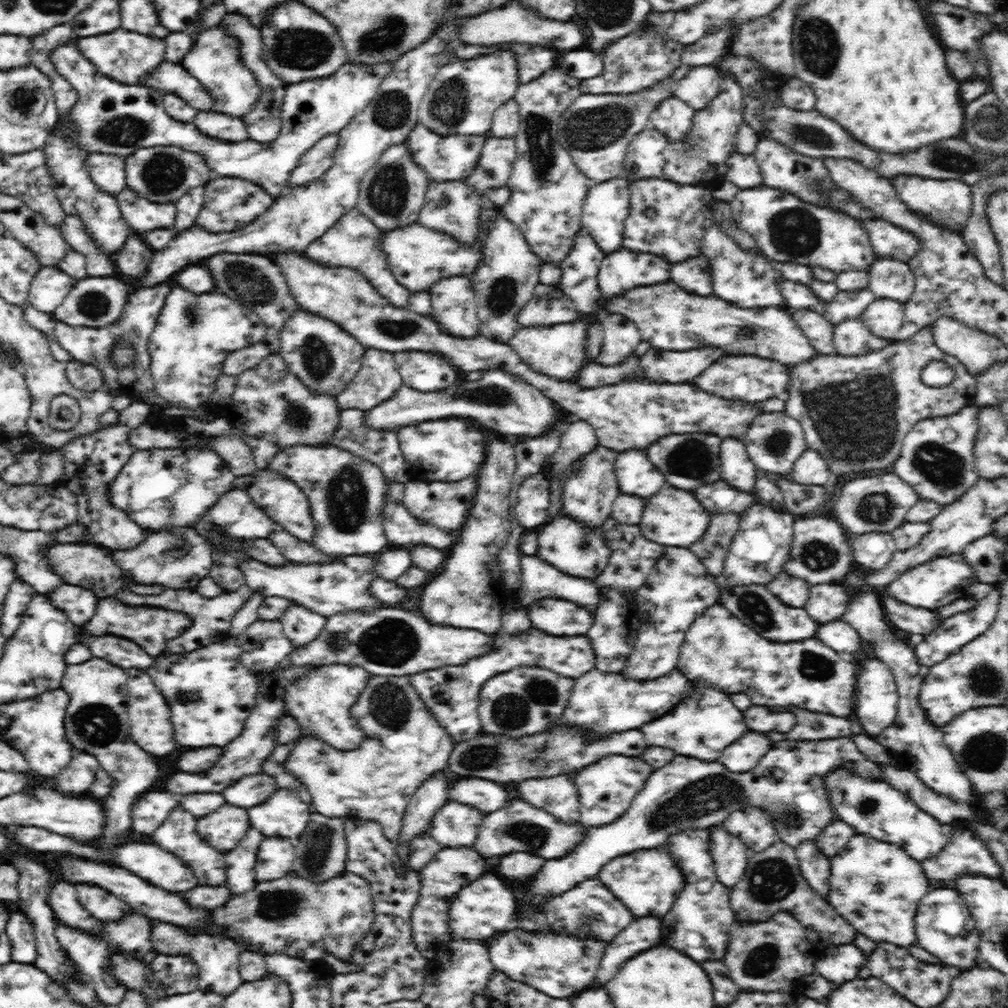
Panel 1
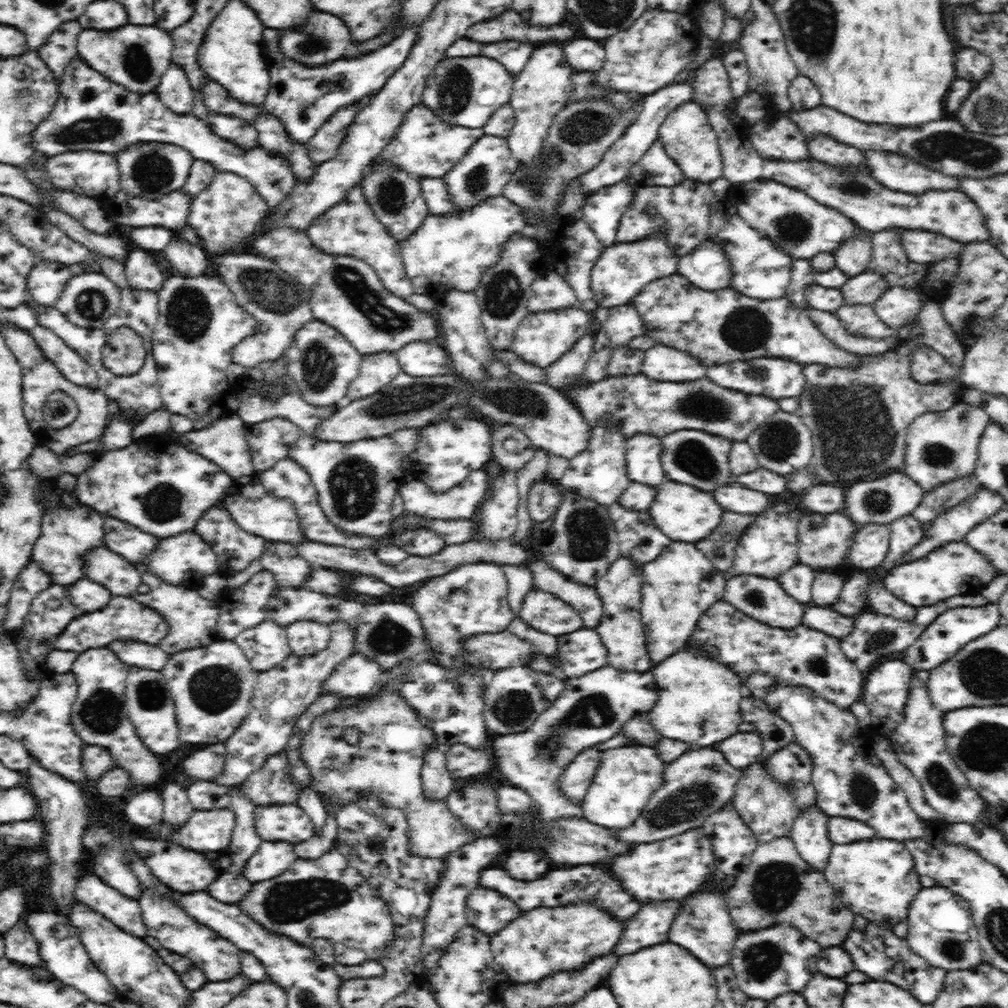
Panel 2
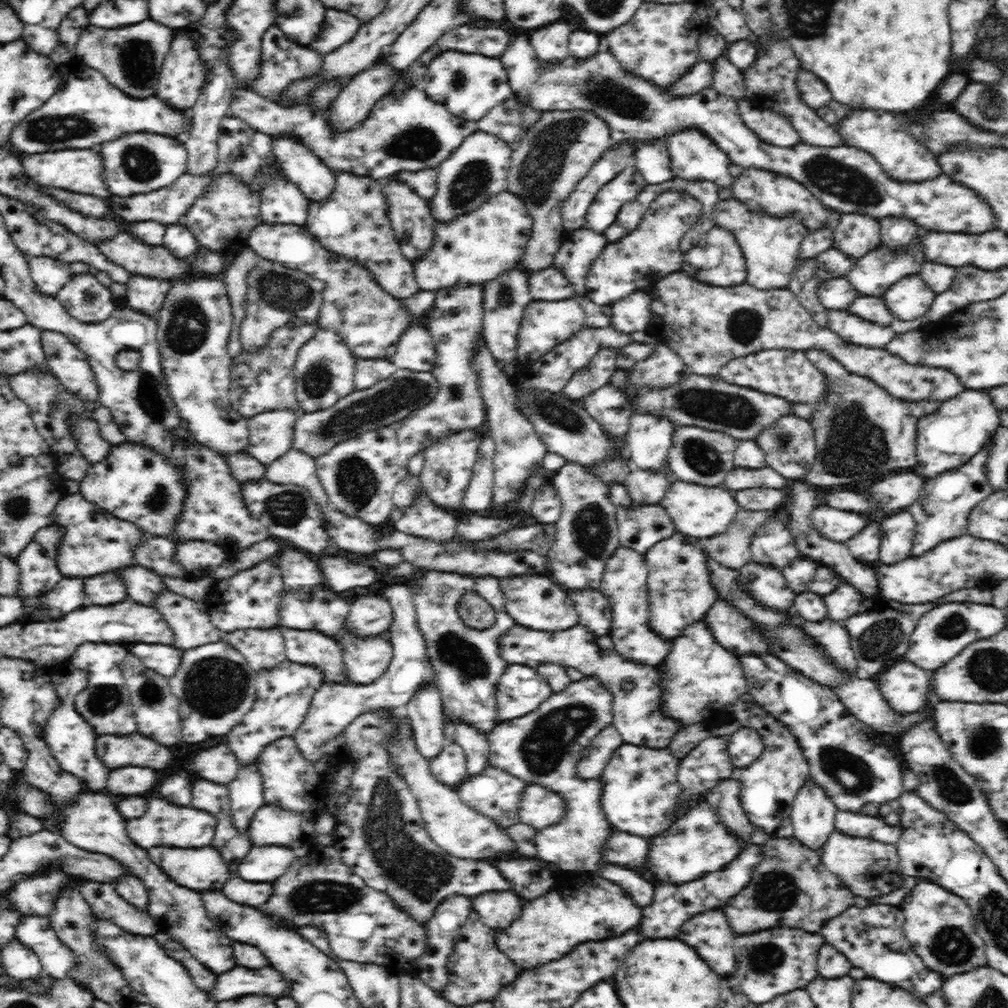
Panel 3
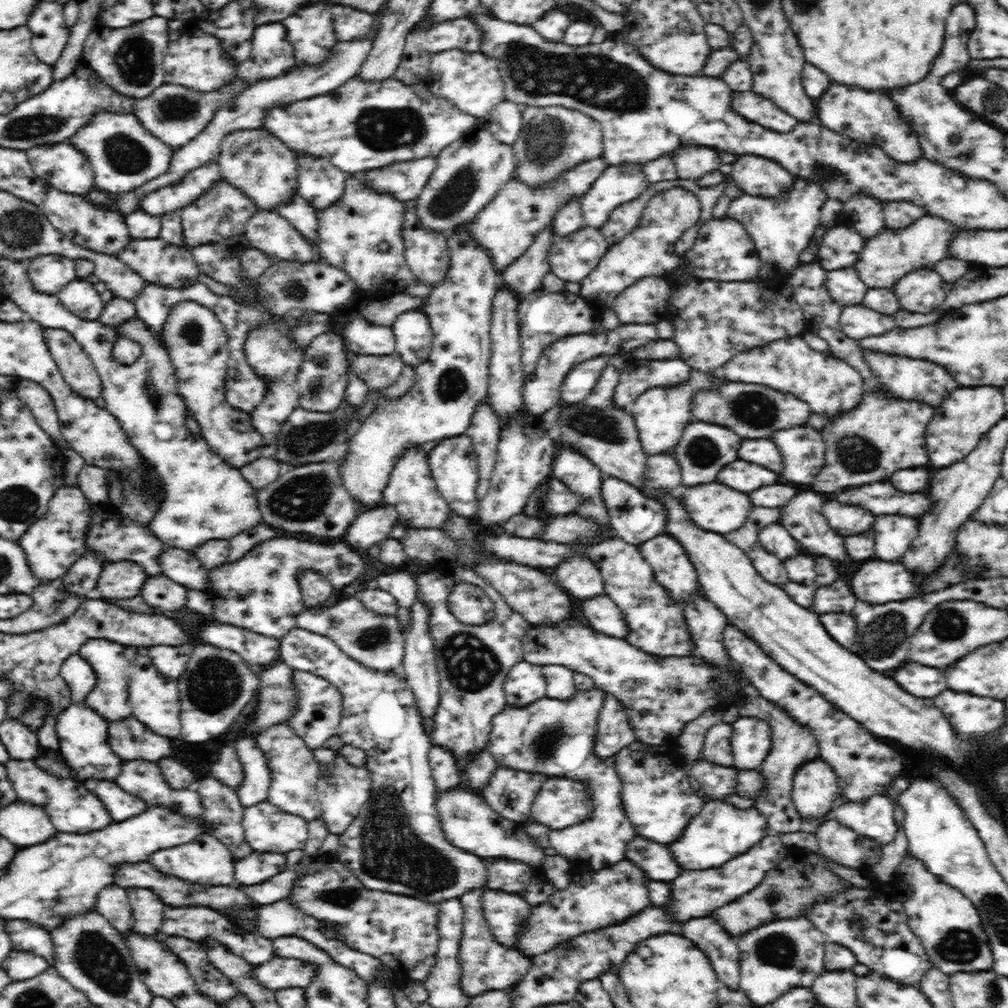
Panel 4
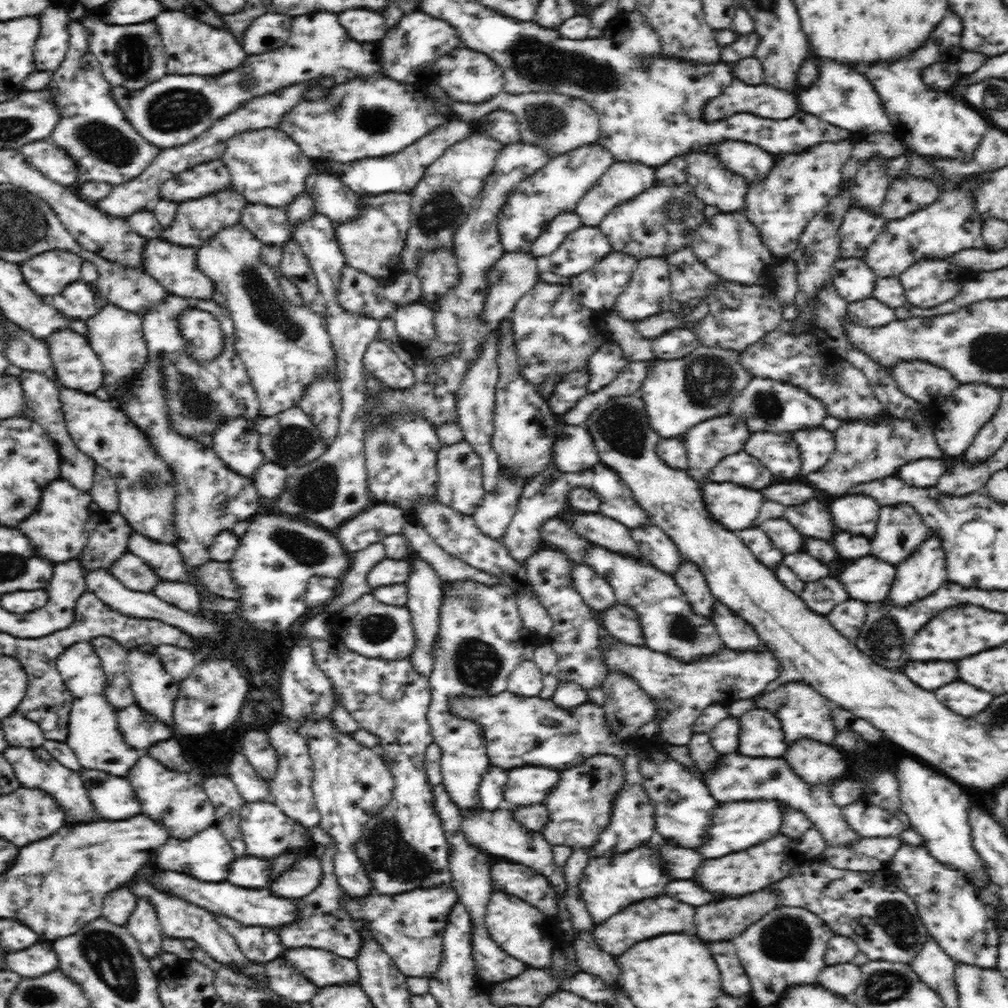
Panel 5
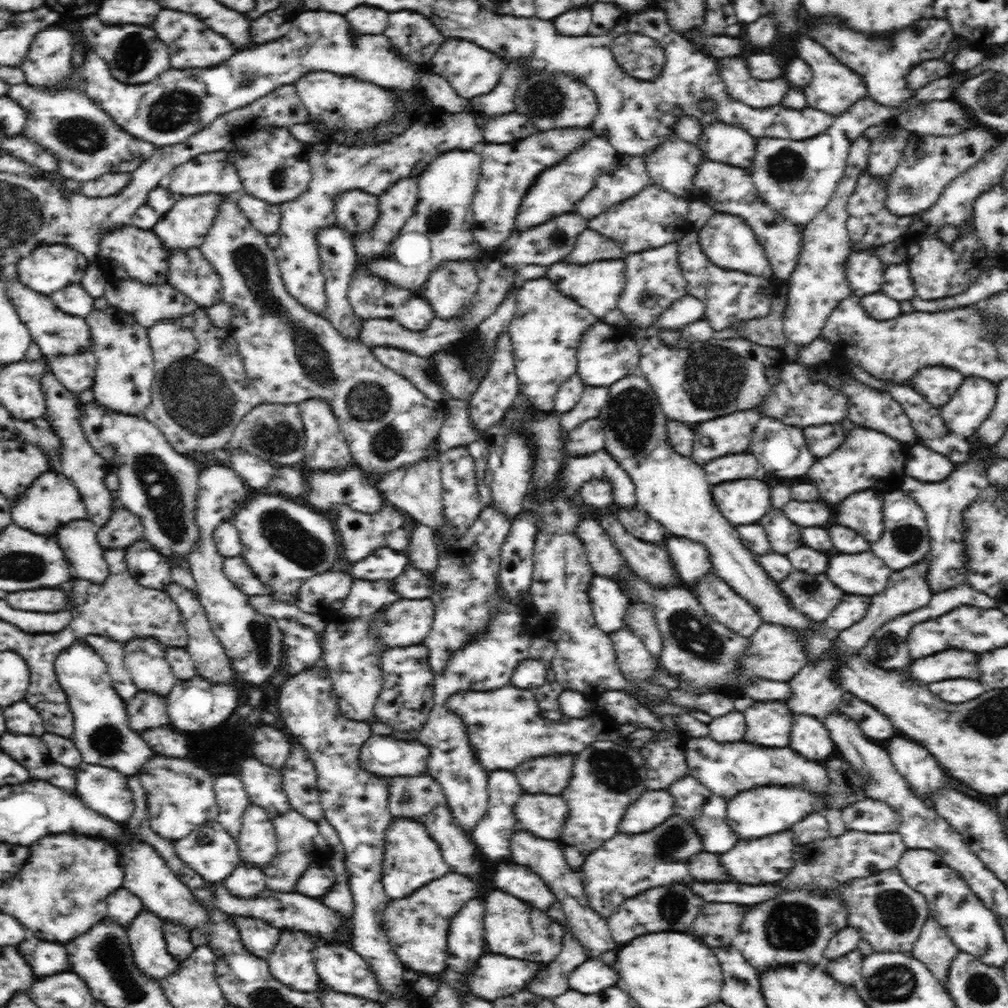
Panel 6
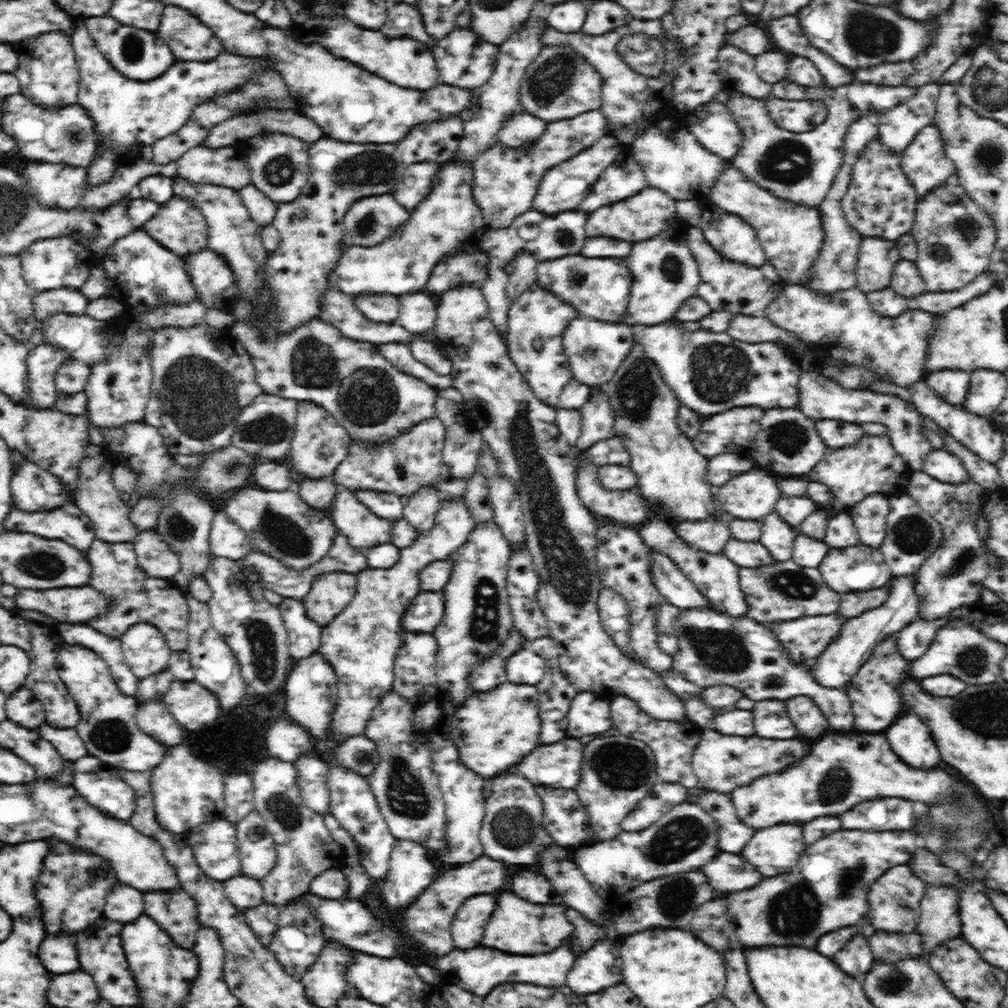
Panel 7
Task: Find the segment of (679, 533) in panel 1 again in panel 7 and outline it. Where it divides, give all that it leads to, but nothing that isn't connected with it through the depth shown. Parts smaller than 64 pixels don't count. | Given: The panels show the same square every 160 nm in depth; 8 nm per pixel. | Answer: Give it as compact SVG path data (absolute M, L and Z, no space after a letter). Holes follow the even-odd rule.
M760 472L742 473L715 488L715 501L734 519L760 521L775 510L779 482Z

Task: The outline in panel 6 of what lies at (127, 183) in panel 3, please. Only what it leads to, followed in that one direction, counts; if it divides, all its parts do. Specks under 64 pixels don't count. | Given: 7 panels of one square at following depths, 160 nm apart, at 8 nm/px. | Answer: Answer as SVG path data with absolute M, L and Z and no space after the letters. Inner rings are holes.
M82 29L80 32L80 35L72 32L76 54L72 60L73 72L66 85L48 90L38 90L28 84L11 86L8 96L28 111L24 136L53 154L60 169L59 176L83 184L108 173L131 174L156 152L157 146L125 132L84 93L85 84L80 76L80 67L84 66L90 48Z

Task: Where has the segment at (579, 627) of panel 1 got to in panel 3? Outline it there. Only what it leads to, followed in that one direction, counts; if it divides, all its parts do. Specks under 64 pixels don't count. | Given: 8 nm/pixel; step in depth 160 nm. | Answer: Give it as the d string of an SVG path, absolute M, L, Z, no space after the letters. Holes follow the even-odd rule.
M514 575L514 578L500 579L500 585L506 595L506 610L515 624L541 631L561 631L580 624L574 603L564 594L564 588L546 576Z

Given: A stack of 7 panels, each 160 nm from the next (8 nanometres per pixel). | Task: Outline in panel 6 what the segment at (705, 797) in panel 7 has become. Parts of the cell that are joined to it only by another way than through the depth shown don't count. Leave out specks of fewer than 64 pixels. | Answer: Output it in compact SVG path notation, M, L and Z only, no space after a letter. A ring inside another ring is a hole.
M690 774L678 778L670 786L666 786L666 791L675 798L675 806L672 815L678 815L691 822L692 827L703 842L703 851L724 854L728 852L739 840L738 835L730 830L727 822L726 806L728 800L714 794L706 785L703 785L697 778Z

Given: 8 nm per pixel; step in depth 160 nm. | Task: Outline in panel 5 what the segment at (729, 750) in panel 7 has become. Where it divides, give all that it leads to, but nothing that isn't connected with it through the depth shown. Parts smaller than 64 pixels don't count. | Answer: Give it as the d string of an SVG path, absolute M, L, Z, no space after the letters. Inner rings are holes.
M738 752L721 755L717 765L703 774L711 796L720 803L740 802L743 800L768 799L779 800L787 806L801 810L809 817L824 838L826 846L852 846L852 842L860 840L860 834L849 828L849 824L842 818L841 807L832 801L830 787L812 787L804 783L786 763L783 757L752 758Z

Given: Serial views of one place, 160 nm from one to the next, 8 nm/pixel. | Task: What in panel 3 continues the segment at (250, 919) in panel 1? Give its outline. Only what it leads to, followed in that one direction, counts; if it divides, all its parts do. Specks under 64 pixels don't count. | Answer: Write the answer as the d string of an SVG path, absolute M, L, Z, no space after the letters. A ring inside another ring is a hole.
M334 862L334 864L328 864L326 870L328 872L324 872L324 864L316 864L310 868L302 866L298 868L296 880L294 880L294 864L291 864L286 874L270 883L274 888L274 894L260 908L267 916L288 928L296 930L312 925L324 931L335 958L359 963L376 963L397 976L404 973L416 975L418 958L426 948L426 926L420 925L420 922L414 921L408 913L404 913L404 910L396 906L386 893L369 887L363 878L354 874L345 864Z

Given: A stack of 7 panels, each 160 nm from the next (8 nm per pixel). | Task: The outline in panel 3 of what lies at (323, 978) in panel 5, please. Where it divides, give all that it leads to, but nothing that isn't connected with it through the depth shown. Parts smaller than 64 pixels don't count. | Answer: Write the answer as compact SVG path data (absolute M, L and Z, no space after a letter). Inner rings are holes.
M238 965L219 975L216 985L207 993L217 1004L252 994L276 998L286 996L289 994L288 980L274 967L254 970Z

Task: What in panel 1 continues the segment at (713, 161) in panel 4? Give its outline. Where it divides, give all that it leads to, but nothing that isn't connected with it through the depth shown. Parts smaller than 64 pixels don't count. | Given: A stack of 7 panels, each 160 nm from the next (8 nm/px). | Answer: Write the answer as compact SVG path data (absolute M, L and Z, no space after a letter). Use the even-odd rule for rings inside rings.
M677 97L665 99L658 108L656 108L649 118L650 128L654 128L665 134L665 137L672 142L678 142L686 136L686 132L690 130L692 123L690 121L691 113L696 111L689 111L687 105L680 101Z

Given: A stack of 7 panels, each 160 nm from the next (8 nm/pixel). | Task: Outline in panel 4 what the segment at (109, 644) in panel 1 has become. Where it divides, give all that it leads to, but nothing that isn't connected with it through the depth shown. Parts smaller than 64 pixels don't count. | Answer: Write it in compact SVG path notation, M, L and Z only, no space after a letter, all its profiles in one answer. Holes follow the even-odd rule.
M189 644L148 648L154 667L170 680L176 680L186 670L193 653L192 645Z

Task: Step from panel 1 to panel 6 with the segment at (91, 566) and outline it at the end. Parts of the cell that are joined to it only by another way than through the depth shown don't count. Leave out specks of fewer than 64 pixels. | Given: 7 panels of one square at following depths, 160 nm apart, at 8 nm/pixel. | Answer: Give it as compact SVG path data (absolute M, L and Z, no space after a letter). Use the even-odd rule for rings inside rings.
M168 583L162 590L170 598L174 599L174 602L178 605L178 610L185 618L189 634L189 639L185 648L194 662L197 674L210 682L235 681L235 679L237 679L235 670L232 669L230 660L226 655L222 643L220 643L218 637L216 637L214 631L211 629L206 611L202 604L200 604L197 595L192 593L187 587L182 587L175 583Z

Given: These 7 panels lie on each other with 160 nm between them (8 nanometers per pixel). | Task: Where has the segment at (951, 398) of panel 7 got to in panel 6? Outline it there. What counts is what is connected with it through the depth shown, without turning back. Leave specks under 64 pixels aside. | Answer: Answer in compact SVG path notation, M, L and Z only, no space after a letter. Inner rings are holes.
M928 366L920 369L910 380L910 387L930 404L944 406L959 390L965 376L959 370L943 366Z

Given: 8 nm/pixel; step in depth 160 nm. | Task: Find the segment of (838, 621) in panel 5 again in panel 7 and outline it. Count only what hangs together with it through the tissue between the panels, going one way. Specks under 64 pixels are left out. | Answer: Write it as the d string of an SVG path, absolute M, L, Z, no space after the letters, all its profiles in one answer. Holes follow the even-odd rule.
M889 584L883 588L876 590L868 590L864 592L844 593L838 608L838 614L844 619L860 616L863 612L882 606L886 602L889 594Z

